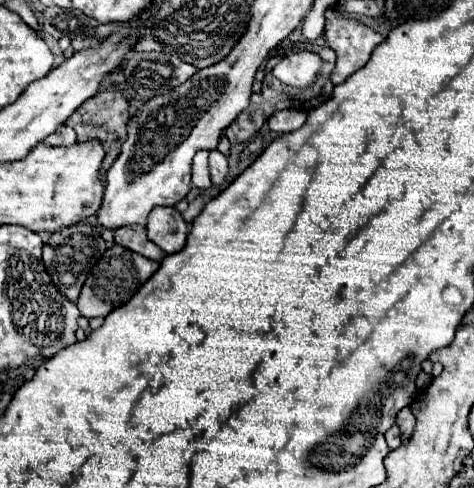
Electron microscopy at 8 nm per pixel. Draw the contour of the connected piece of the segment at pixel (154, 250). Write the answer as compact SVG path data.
M120 226L114 232L114 242L132 250L132 252L142 254L150 260L162 260L164 258L164 252L154 242L148 240L144 226Z

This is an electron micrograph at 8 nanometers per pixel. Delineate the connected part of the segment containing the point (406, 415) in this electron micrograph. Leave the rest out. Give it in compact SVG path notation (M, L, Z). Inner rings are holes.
M410 408L400 410L400 414L398 414L398 418L396 418L396 424L398 424L398 428L400 428L400 434L402 434L403 440L408 440L416 424L416 419L414 414L412 414L412 410L410 410Z

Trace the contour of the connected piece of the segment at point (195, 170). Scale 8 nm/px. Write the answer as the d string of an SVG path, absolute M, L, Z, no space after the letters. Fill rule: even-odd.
M198 152L194 156L194 166L192 166L192 186L198 190L206 190L212 186L210 182L210 170L208 170L208 152Z

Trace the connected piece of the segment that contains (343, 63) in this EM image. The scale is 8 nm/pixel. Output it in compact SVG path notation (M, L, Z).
M336 8L326 12L326 44L336 52L336 66L332 70L332 82L342 84L348 76L360 70L372 50L384 40L382 34L374 32L366 24L342 16Z

